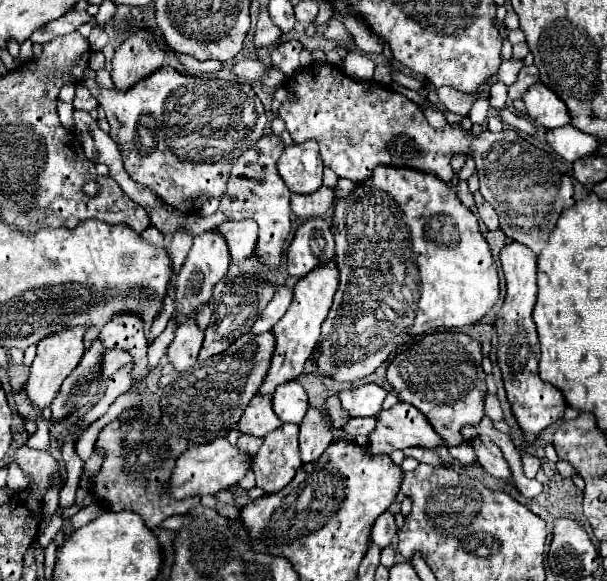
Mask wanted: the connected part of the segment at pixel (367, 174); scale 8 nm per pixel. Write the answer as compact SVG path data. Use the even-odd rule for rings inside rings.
M324 64L324 66L306 66L296 76L288 80L288 88L292 88L298 94L296 104L282 104L278 110L278 116L286 122L286 128L294 140L294 144L300 144L302 140L314 138L320 146L320 156L326 168L334 170L340 178L348 178L354 184L362 184L372 178L372 170L376 166L392 166L392 168L412 168L418 172L436 174L442 182L450 184L454 170L452 170L452 156L472 156L476 162L476 172L480 178L480 194L488 204L494 206L494 210L500 216L500 228L502 232L526 244L534 254L540 254L550 230L556 226L558 216L562 210L570 208L574 200L574 188L572 180L568 176L566 162L556 156L548 154L528 140L524 140L516 130L504 128L502 132L494 134L490 130L484 130L482 134L474 134L472 130L464 130L460 122L446 122L442 130L436 130L426 120L422 108L408 100L404 94L398 94L390 90L384 84L378 84L374 80L354 80L350 76L344 76L340 66Z

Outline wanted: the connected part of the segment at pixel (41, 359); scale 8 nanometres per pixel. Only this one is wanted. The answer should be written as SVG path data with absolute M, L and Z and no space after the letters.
M66 328L66 332L56 332L52 336L46 336L44 340L40 340L38 354L32 362L30 378L26 382L28 398L38 410L50 406L50 402L58 394L64 378L78 366L82 354L84 354L84 332L86 332L86 328Z

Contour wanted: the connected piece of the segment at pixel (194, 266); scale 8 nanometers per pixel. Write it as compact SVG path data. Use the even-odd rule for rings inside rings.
M208 230L200 236L194 236L192 250L178 274L178 288L176 288L176 316L188 316L192 314L200 304L208 302L212 296L212 288L218 280L222 280L228 272L230 256L228 256L228 244L224 236L220 236L216 230Z

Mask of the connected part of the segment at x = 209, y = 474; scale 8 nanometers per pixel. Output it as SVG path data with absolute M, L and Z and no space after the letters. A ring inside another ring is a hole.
M216 438L208 444L194 444L176 460L176 468L168 490L174 498L182 500L194 494L204 496L204 494L214 494L222 488L232 488L252 470L252 460L254 456L240 452L238 446L232 446L226 438Z

